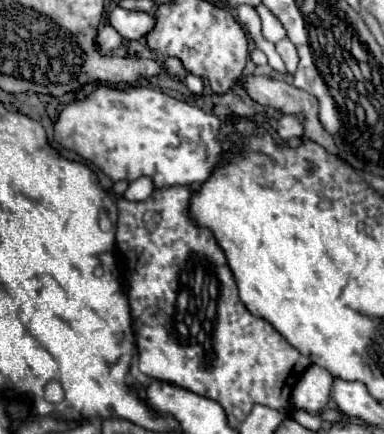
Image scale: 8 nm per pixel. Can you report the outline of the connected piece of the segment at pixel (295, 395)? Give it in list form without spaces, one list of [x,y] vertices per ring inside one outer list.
[[[309,366],[301,380],[297,382],[295,390],[291,392],[291,406],[295,410],[305,410],[309,414],[317,414],[325,410],[329,402],[329,392],[331,392],[333,378],[323,370],[321,366]]]

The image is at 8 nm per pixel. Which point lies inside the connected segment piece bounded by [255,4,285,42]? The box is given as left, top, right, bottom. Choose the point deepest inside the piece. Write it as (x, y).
(273, 30)

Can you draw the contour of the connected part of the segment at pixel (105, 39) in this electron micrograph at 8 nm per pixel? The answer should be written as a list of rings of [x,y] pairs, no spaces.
[[[105,24],[101,30],[99,30],[99,36],[97,36],[97,50],[101,54],[111,54],[111,50],[119,48],[123,44],[123,38],[121,34],[117,34],[117,30],[111,26],[111,24]]]

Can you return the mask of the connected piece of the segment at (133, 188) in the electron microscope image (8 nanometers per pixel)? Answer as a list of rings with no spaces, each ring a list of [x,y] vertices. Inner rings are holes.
[[[141,176],[141,178],[137,178],[135,182],[129,184],[129,188],[125,190],[123,196],[127,200],[143,200],[143,198],[149,198],[153,190],[155,190],[153,180],[149,176]]]

